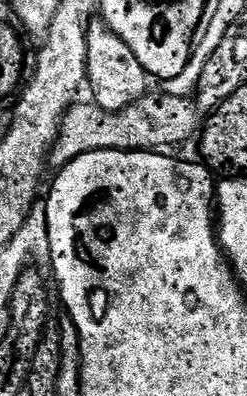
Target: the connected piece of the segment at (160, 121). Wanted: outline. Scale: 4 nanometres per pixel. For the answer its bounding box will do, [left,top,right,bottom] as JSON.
[47,93,202,169]

